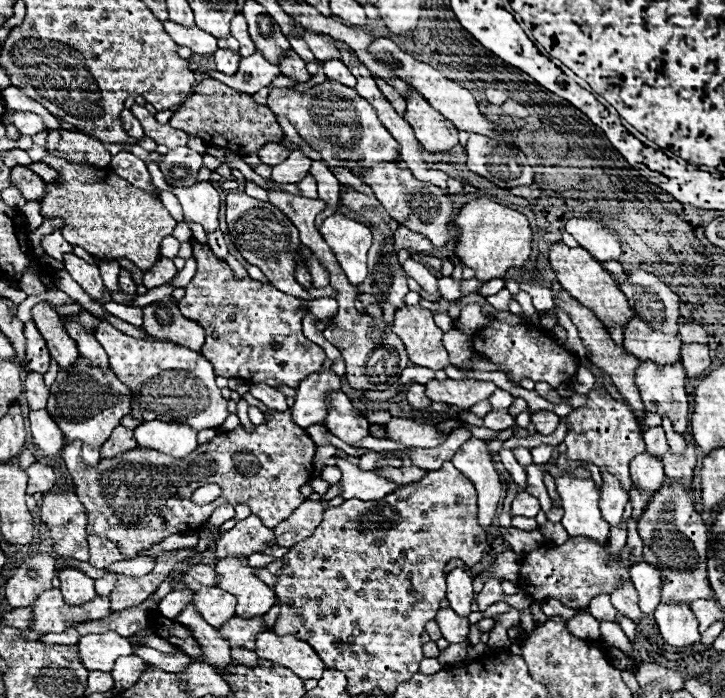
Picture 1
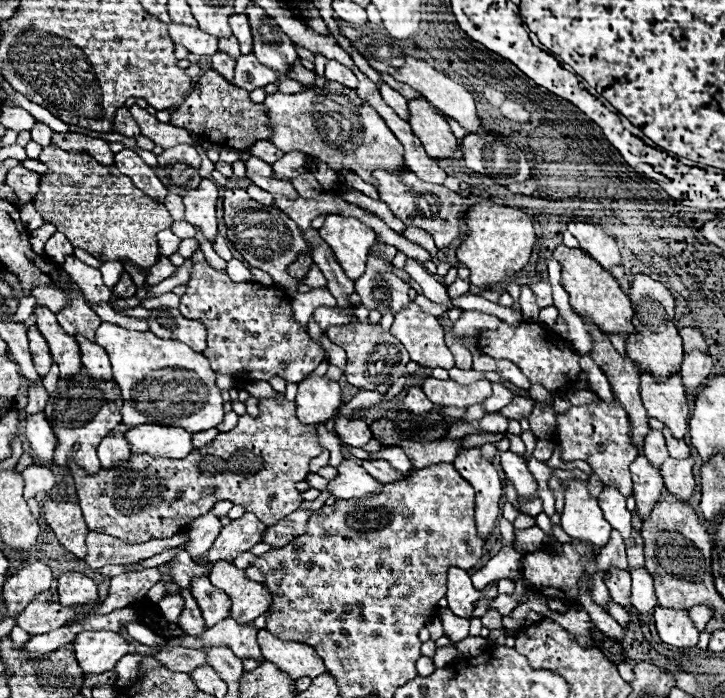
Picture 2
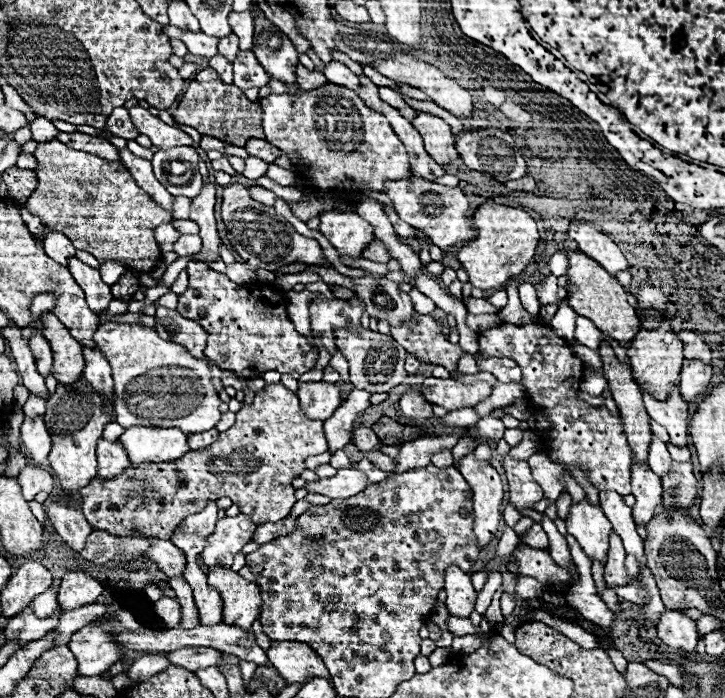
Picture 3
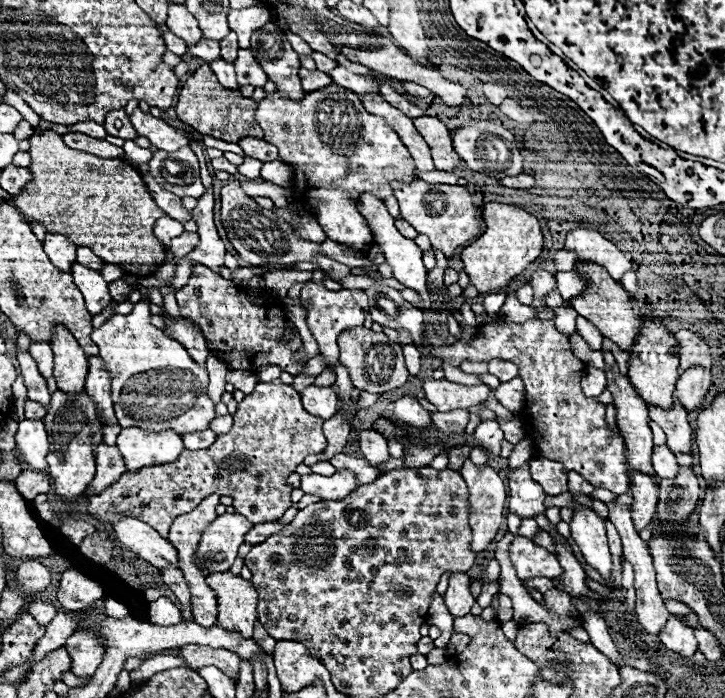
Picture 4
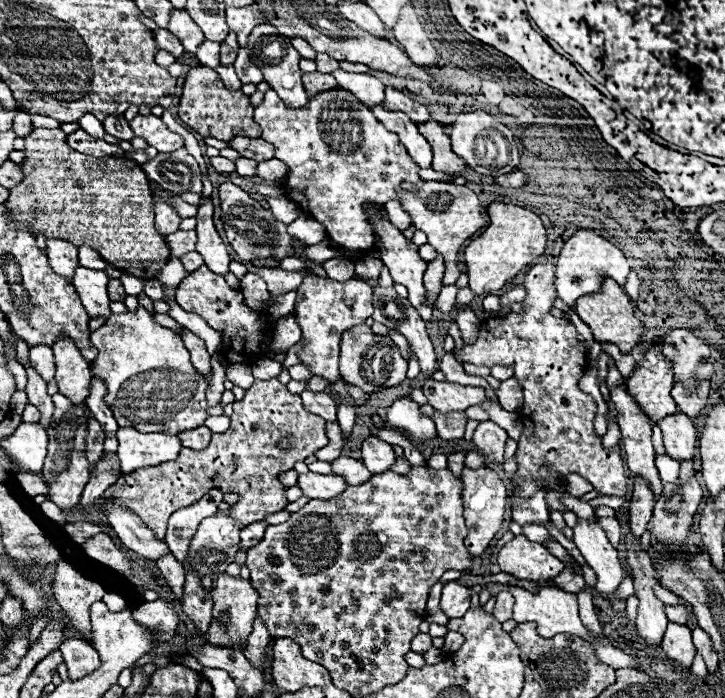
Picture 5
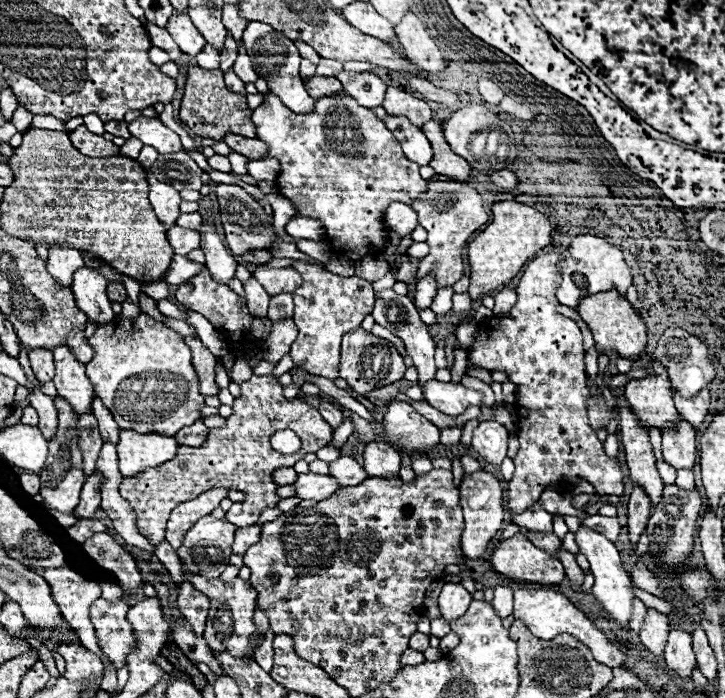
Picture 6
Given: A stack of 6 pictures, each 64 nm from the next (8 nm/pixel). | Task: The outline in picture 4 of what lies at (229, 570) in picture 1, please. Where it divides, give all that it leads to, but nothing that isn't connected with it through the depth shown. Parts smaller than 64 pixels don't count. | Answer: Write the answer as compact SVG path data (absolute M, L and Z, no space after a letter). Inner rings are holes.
M214 572L206 576L206 584L216 592L218 598L216 626L236 630L244 638L252 638L254 622L258 618L258 592L252 582L234 576L232 572Z

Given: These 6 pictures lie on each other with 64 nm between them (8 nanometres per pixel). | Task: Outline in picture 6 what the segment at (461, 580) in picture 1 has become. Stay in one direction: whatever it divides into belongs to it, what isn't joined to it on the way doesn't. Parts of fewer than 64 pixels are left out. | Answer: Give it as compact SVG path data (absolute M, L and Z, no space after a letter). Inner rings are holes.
M446 582L440 592L440 598L438 598L438 608L442 612L442 618L450 622L450 620L464 616L470 602L472 602L472 596L462 584Z

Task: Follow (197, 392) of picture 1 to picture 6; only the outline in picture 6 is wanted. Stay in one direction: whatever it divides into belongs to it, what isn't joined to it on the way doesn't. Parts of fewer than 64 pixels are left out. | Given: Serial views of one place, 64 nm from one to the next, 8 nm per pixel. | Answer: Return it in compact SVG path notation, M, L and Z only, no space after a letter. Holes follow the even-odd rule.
M145 313L137 318L120 318L102 324L90 338L88 344L94 348L94 358L86 364L86 376L90 378L90 384L94 388L96 398L102 400L102 404L112 412L114 420L122 430L134 430L138 434L162 434L162 436L174 436L184 426L194 424L200 420L200 408L204 406L204 396L200 396L198 390L198 376L190 364L190 348L184 344L182 336L178 336L174 330L164 326ZM150 374L174 374L184 382L152 382Z

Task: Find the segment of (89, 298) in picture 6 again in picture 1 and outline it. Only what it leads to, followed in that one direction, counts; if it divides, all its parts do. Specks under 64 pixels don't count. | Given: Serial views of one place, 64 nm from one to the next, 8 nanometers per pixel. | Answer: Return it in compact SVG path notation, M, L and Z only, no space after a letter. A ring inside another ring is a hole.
M76 254L64 256L64 270L70 272L70 276L90 294L94 300L100 300L106 294L106 288L102 284L102 276L98 272L98 266L84 262Z

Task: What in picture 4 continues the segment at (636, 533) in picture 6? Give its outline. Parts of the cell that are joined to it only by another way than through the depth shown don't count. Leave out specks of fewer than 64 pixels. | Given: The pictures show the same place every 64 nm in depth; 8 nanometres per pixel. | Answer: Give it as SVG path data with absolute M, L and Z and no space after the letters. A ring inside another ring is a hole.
M632 472L630 492L634 496L632 520L634 520L636 532L640 532L640 530L644 530L654 520L658 484L650 476L644 476L642 472Z

